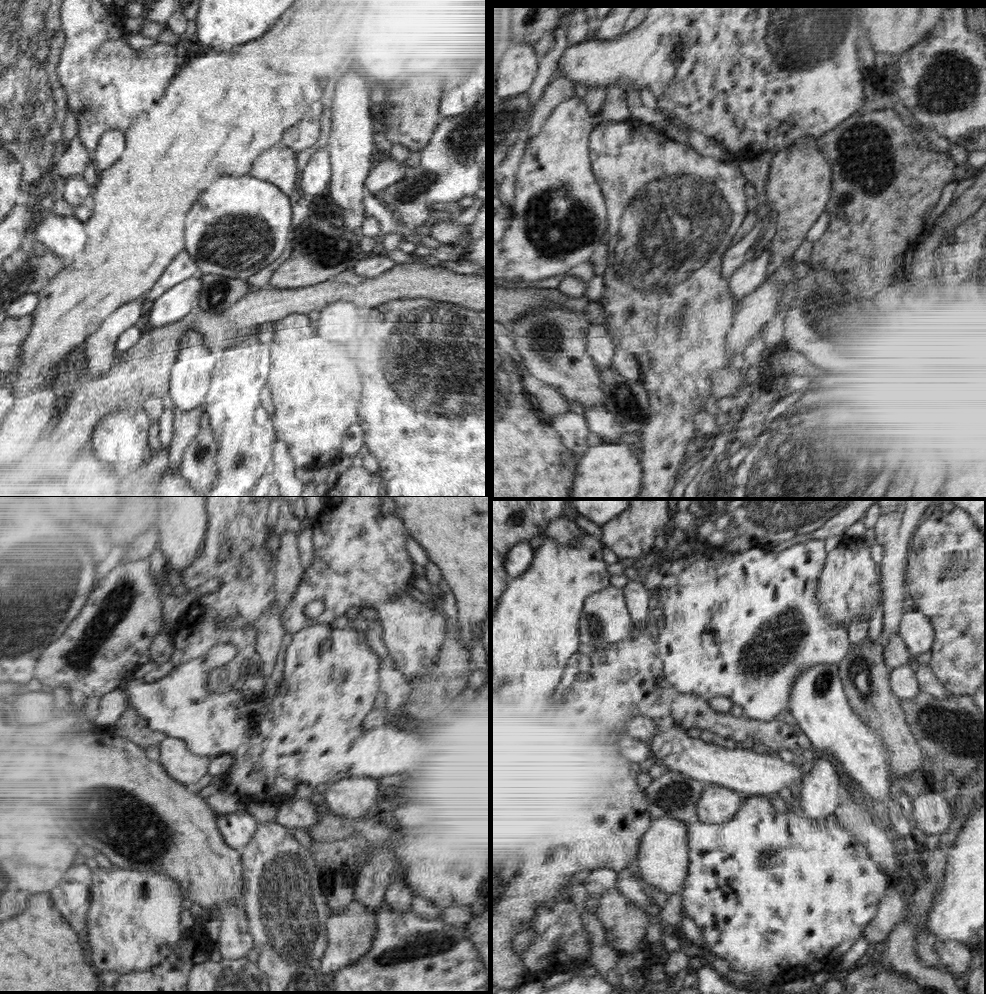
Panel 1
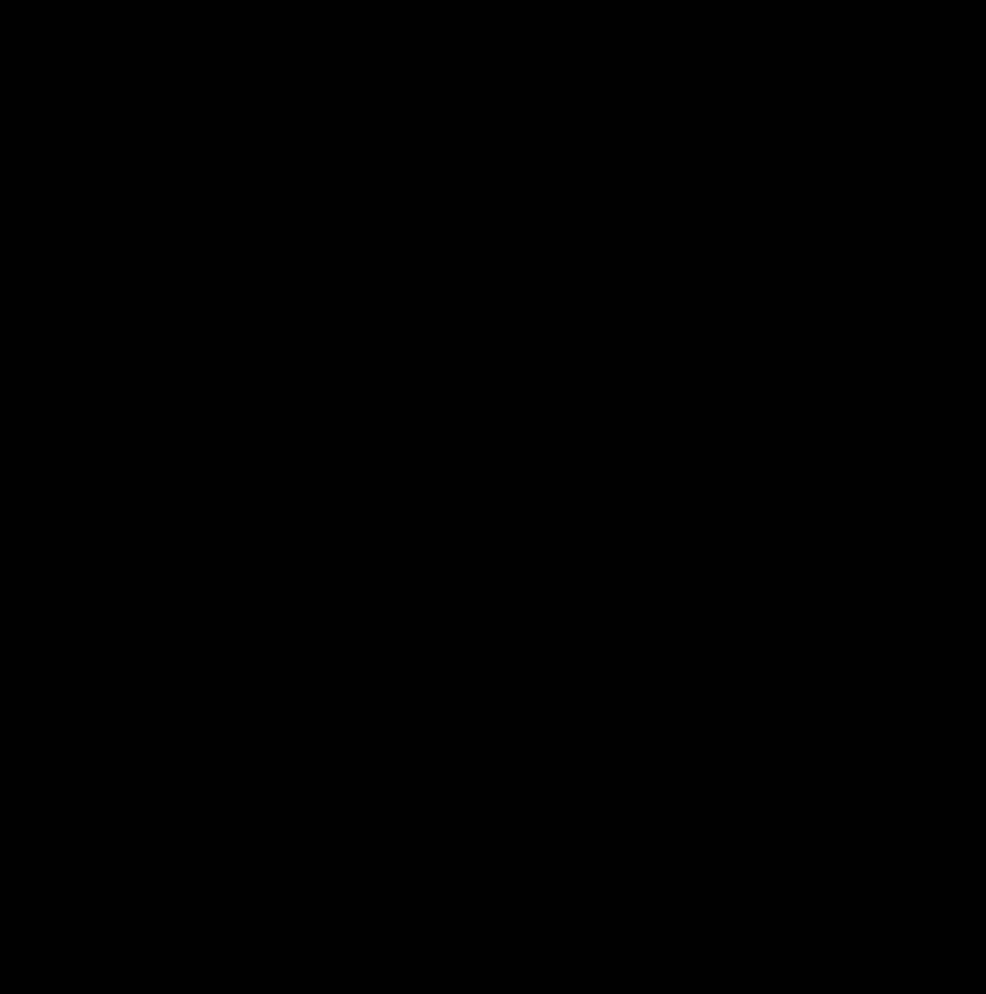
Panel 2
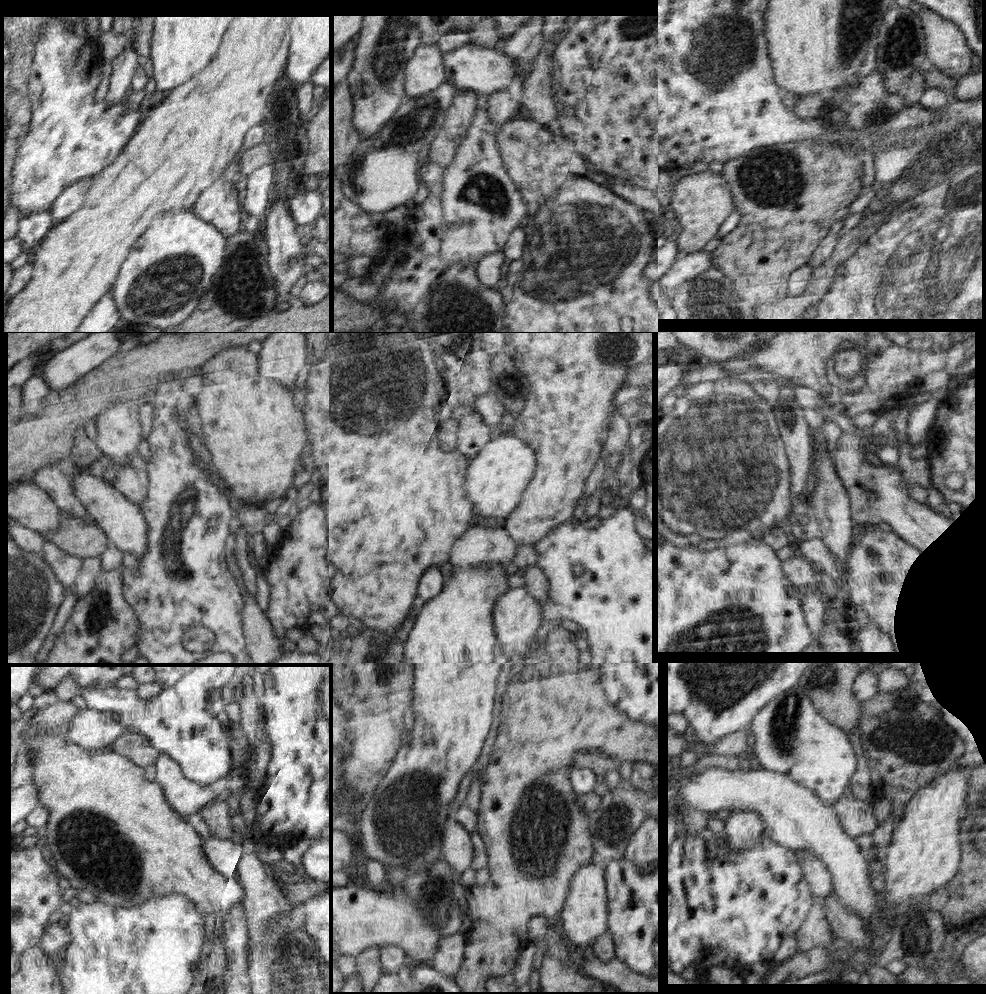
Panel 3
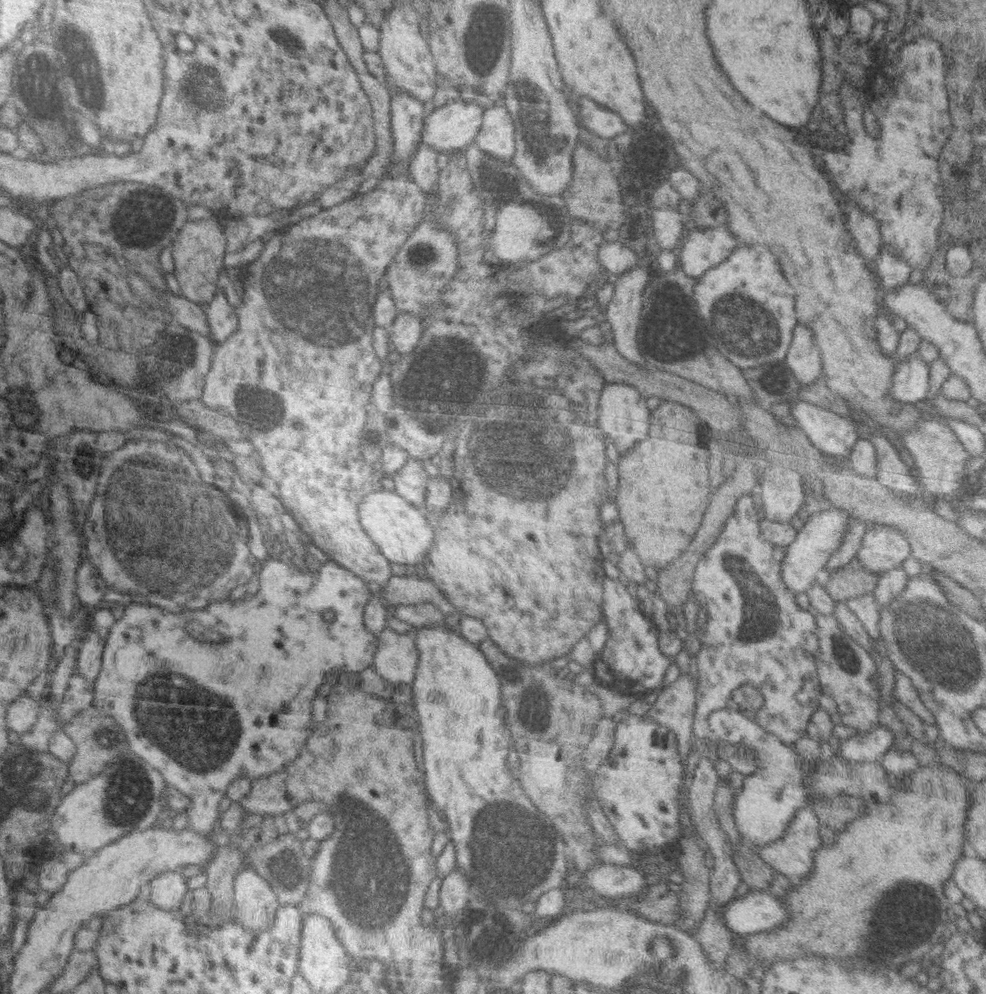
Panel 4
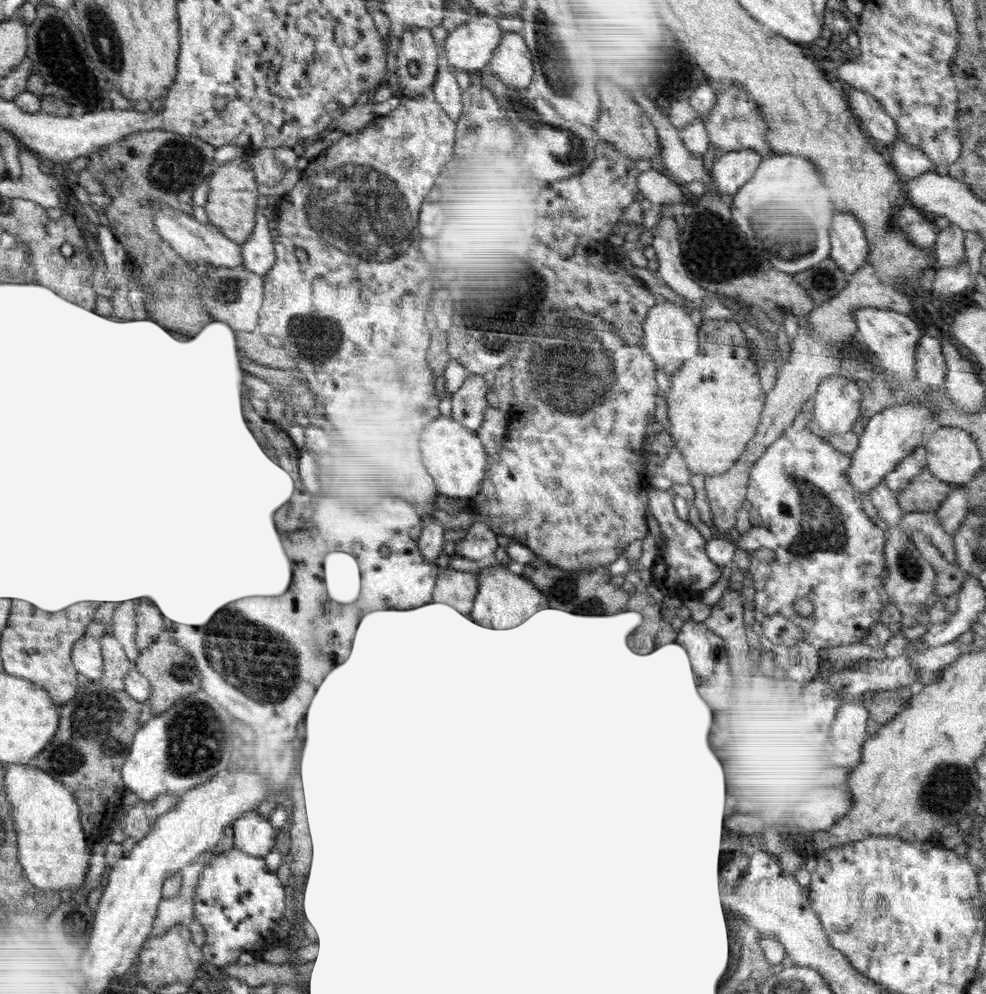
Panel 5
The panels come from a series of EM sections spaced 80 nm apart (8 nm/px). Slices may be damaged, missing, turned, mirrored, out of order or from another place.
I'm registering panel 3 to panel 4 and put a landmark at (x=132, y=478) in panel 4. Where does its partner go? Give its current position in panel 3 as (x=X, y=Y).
(x=743, y=417)

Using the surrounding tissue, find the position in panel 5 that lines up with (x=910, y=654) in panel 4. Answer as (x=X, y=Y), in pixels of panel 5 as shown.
(x=975, y=564)

